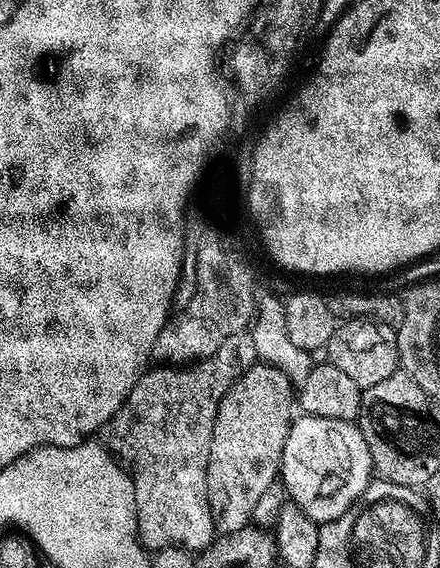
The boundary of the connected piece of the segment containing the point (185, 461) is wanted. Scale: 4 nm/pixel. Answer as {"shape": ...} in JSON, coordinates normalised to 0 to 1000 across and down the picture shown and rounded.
{"shape":[[[548,585],[514,592],[514,599],[505,599],[495,620],[486,620],[473,630],[452,632],[434,641],[355,641],[364,643],[355,646],[348,643],[343,648],[330,650],[327,657],[318,660],[318,665],[305,676],[305,683],[291,692],[286,704],[268,718],[264,731],[236,750],[232,759],[232,769],[236,769],[232,773],[234,783],[295,829],[300,871],[309,882],[309,893],[323,898],[323,926],[327,926],[327,937],[345,937],[359,947],[395,947],[395,944],[405,944],[405,951],[414,951],[439,972],[457,972],[468,967],[480,960],[484,949],[493,945],[491,926],[482,921],[482,903],[477,901],[477,887],[473,886],[473,861],[468,859],[468,824],[477,810],[477,775],[482,773],[486,739],[491,738],[495,711],[505,704],[505,697],[570,644],[580,644],[584,636],[586,629],[570,586]]]}

